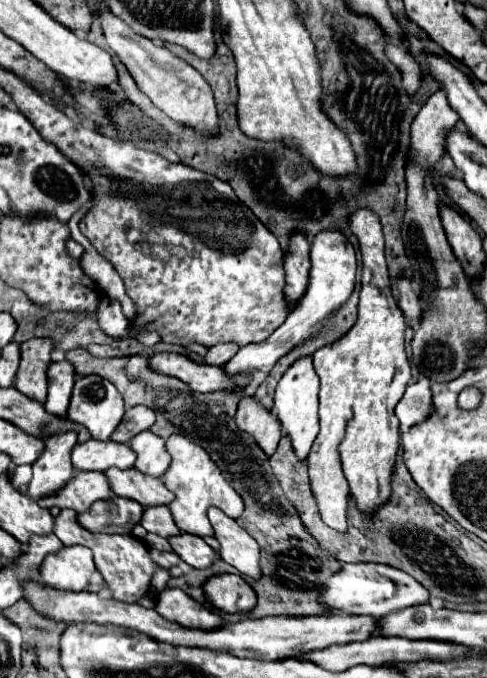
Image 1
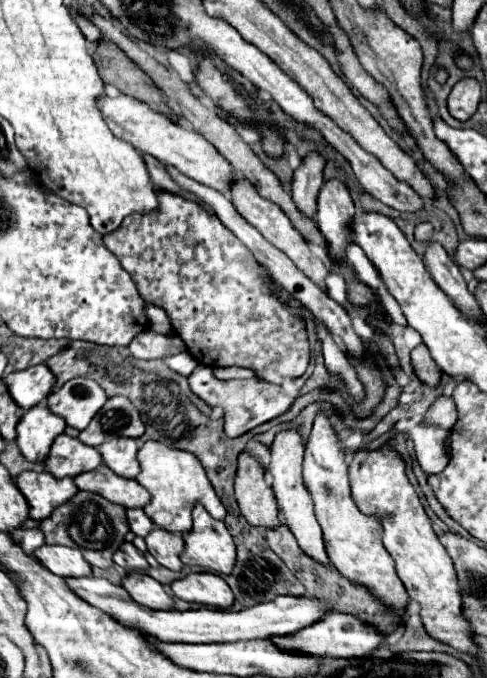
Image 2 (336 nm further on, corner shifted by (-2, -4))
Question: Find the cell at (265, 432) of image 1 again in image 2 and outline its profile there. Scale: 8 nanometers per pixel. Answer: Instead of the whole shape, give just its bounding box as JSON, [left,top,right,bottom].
[236,452,278,528]

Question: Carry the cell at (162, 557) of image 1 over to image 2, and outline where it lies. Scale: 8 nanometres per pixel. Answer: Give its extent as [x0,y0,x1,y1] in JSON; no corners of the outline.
[114,542,148,570]

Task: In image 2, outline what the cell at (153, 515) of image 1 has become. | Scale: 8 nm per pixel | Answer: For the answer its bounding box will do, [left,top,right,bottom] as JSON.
[126,508,154,536]

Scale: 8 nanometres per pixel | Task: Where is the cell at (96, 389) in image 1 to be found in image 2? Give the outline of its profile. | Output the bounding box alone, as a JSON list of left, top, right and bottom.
[48,378,106,430]

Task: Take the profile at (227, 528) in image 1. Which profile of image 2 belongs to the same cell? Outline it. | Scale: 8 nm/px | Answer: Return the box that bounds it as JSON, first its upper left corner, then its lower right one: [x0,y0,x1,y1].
[180,506,236,574]

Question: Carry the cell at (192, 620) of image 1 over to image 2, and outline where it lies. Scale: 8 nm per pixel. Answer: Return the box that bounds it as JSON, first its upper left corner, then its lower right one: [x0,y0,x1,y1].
[122,572,174,610]

